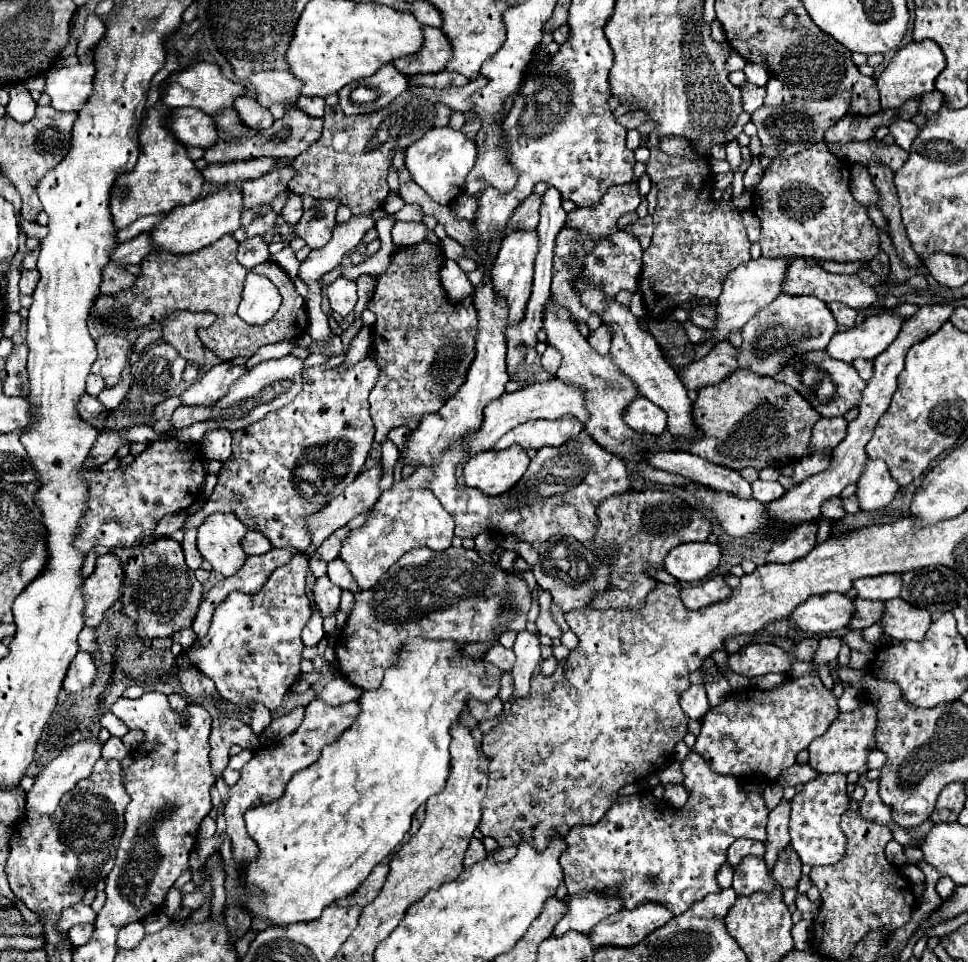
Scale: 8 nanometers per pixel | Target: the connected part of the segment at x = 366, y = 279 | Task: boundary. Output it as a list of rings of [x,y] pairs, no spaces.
[[[362,275],[356,280],[358,301],[354,308],[356,317],[360,317],[367,308],[369,293],[374,290],[376,278],[370,275]]]

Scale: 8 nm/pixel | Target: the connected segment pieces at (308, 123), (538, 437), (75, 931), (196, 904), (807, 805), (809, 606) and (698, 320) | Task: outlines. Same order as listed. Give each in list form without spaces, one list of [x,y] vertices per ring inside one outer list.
[[[232,106],[224,108],[224,112],[222,110],[216,112],[212,118],[214,118],[216,130],[218,130],[218,140],[216,140],[216,144],[212,144],[210,148],[204,150],[204,160],[208,164],[254,160],[254,158],[260,158],[260,156],[294,160],[298,154],[308,150],[320,138],[320,132],[322,132],[322,118],[310,118],[308,114],[298,110],[296,106],[284,118],[276,120],[268,130],[252,130],[252,128],[248,128],[240,120],[236,108],[232,108]]]
[[[564,416],[560,420],[528,420],[510,432],[506,432],[494,446],[494,450],[504,450],[512,444],[520,444],[524,450],[538,450],[546,446],[560,446],[574,436],[578,436],[584,428],[574,416]]]
[[[76,924],[68,930],[68,938],[74,946],[82,946],[82,944],[88,944],[90,938],[94,934],[94,926],[92,924]]]
[[[196,890],[192,894],[184,894],[182,896],[182,908],[188,908],[188,910],[200,908],[202,902],[204,902],[204,892],[202,890]]]
[[[818,776],[816,780],[804,784],[804,788],[792,798],[789,834],[790,844],[800,854],[802,862],[810,866],[836,864],[846,852],[846,836],[840,830],[840,816],[848,808],[846,776]]]
[[[820,594],[798,604],[790,614],[790,624],[806,636],[822,636],[840,630],[852,616],[852,600],[844,594]]]
[[[698,306],[698,308],[692,308],[688,312],[688,318],[692,324],[700,326],[700,328],[710,328],[712,326],[712,318],[714,318],[714,306]]]

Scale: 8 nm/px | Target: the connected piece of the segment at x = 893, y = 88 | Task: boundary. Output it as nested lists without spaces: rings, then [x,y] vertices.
[[[924,40],[924,42],[910,42],[904,48],[900,48],[894,58],[888,62],[884,72],[876,78],[876,88],[880,92],[880,104],[882,108],[898,108],[912,96],[922,96],[926,92],[934,90],[934,82],[938,74],[944,70],[944,54],[938,48],[936,42]]]

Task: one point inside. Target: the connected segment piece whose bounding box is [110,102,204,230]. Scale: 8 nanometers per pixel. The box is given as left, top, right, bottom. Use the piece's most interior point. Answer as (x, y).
(164, 177)

